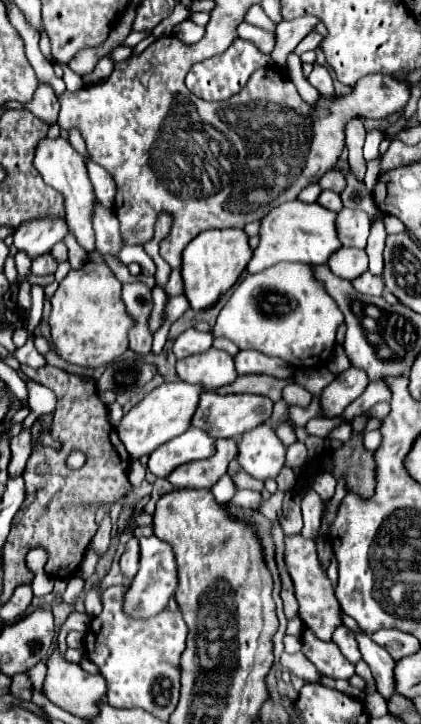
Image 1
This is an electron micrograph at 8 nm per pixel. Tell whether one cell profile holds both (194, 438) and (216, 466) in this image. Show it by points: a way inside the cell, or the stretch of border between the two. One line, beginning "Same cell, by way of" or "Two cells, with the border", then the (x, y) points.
Two cells, with the border (167, 478), (167, 475), (173, 469), (179, 468), (179, 465), (207, 460), (215, 456), (216, 438)

